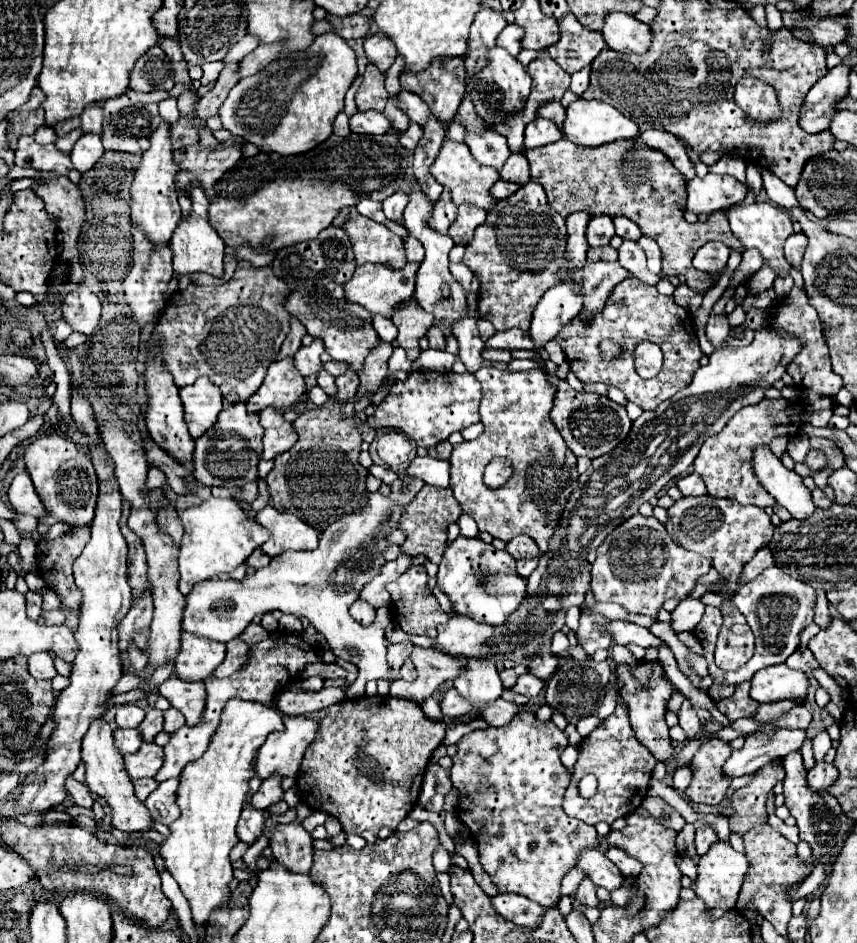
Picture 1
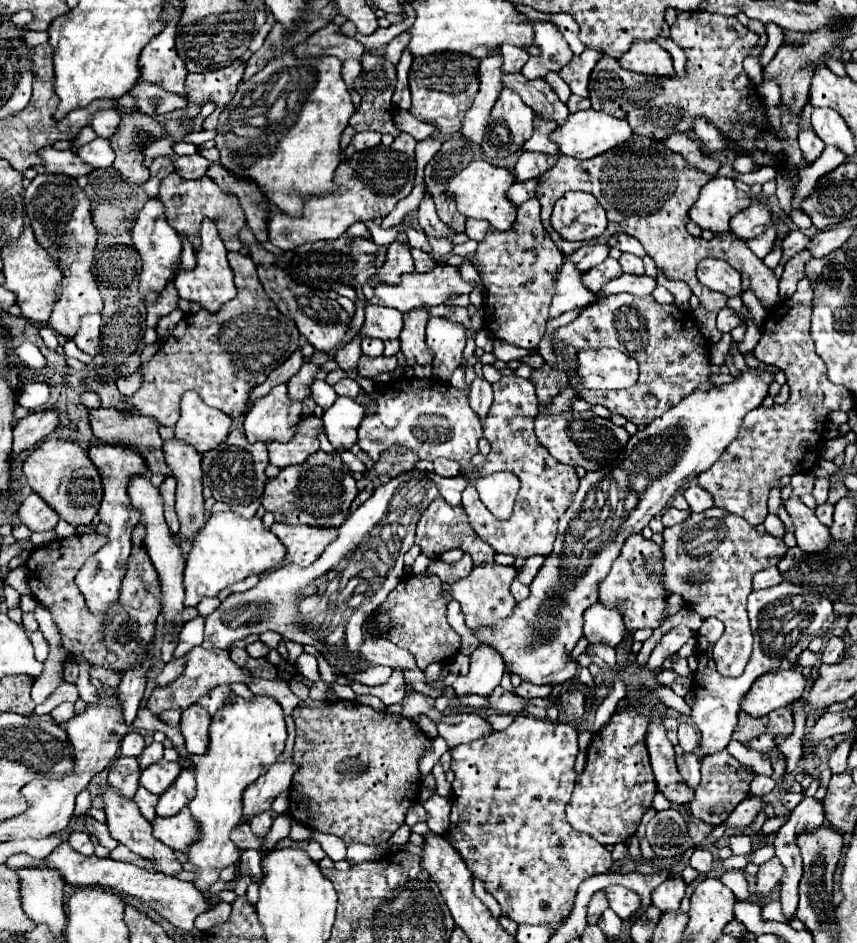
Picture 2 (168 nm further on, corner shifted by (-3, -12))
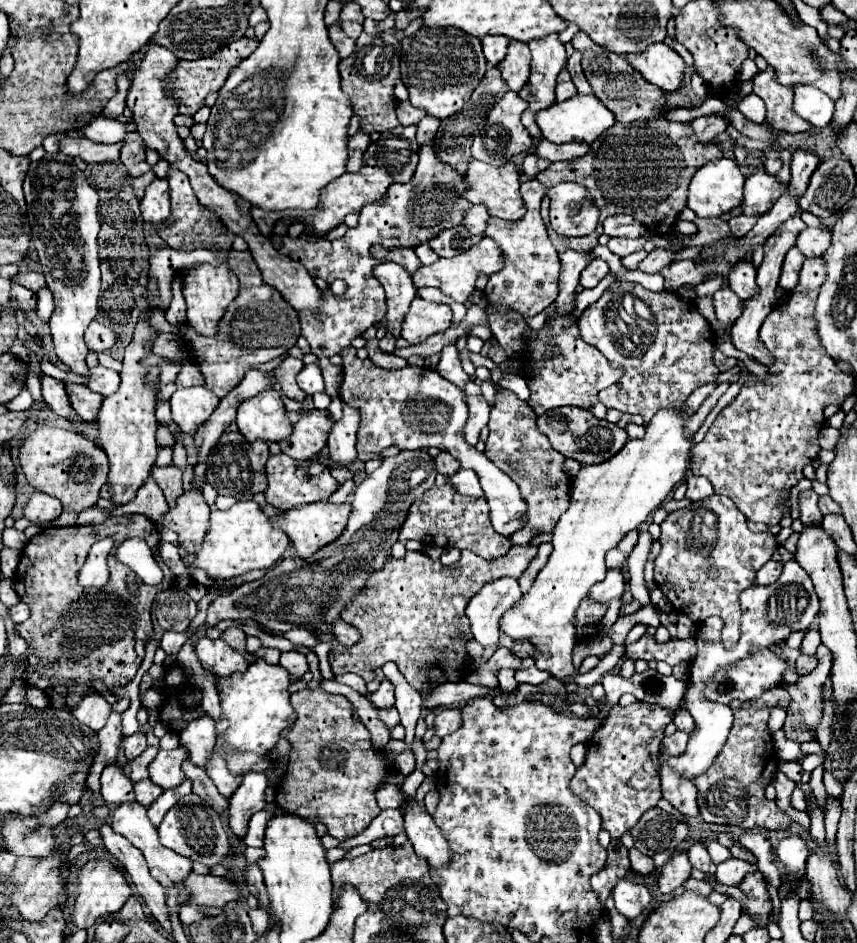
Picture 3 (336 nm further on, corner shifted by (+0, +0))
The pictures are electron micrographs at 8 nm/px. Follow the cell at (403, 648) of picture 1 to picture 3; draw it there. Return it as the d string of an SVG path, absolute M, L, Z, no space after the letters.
M385 678L385 680L381 682L379 690L369 696L369 700L371 700L375 706L379 706L379 708L393 706L393 704L395 704L395 698L393 698L393 684Z

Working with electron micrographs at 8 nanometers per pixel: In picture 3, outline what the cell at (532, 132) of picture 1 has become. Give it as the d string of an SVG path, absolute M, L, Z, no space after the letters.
M557 34L545 36L545 40L529 42L529 50L531 50L531 76L525 88L521 88L519 92L529 102L529 108L523 112L521 122L533 136L533 140L541 140L543 136L535 122L535 114L555 104L555 80L557 74L565 68L567 52Z

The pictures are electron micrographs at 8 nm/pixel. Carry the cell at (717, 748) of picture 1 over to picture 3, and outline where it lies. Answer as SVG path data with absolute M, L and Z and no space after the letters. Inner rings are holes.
M777 686L761 700L749 700L749 702L739 702L733 700L731 710L735 714L735 724L731 728L731 736L727 738L723 750L715 758L713 766L695 778L695 786L699 790L699 812L705 822L715 822L715 824L735 824L743 828L755 828L763 826L769 830L783 830L789 826L791 818L783 814L775 802L769 802L765 798L765 786L771 782L777 770L777 754L773 746L773 738L767 732L767 720L769 712L774 706L782 706L787 709L789 706L789 692L785 686ZM725 778L735 780L735 782L725 782Z

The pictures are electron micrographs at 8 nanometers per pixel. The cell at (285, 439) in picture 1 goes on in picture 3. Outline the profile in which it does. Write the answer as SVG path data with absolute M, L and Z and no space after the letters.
M333 402L327 410L301 412L291 438L281 440L281 452L293 460L313 458L325 444L329 428L341 418L341 402Z

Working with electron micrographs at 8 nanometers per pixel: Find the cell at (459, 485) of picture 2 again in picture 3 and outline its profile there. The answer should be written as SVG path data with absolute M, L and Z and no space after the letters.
M457 470L455 474L451 474L449 484L453 484L453 488L463 494L463 496L483 496L481 486L479 486L479 478L473 470Z

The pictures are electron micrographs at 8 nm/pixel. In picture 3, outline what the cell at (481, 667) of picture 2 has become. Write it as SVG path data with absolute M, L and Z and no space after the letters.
M499 578L491 584L485 584L477 596L467 604L467 618L471 622L473 638L483 648L499 646L499 616L521 598L521 588L517 578Z

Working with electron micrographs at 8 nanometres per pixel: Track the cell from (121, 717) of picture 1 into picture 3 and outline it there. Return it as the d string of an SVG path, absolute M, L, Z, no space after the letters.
M143 732L131 734L131 736L123 736L123 750L127 760L133 760L133 756L139 756L143 750L147 748L147 740Z

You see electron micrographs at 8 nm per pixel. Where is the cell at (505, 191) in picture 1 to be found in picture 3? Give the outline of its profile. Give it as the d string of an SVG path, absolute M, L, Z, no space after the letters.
M527 154L527 156L525 156L525 160L523 160L523 166L521 166L521 172L523 172L525 176L535 178L535 176L537 176L541 170L545 170L549 164L551 164L551 162L541 160L541 158L533 156L533 154Z

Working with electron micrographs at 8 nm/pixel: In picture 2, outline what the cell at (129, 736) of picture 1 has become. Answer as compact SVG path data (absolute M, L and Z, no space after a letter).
M118 756L108 772L108 784L112 784L112 788L116 788L122 796L128 798L134 798L134 792L140 786L138 778L140 778L138 758Z

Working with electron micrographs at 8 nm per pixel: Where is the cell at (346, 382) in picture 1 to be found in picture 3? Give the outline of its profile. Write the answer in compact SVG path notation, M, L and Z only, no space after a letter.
M343 402L343 416L329 432L329 456L335 464L347 466L357 458L355 432L359 428L359 410Z

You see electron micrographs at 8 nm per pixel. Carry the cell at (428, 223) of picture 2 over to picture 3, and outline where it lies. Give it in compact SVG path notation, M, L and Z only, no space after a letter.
M453 226L449 230L443 230L439 236L433 236L431 240L427 240L427 244L439 256L453 258L471 246L471 234L465 226Z

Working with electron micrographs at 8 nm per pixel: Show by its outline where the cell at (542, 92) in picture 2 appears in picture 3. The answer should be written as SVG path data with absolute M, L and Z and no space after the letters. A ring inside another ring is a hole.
M511 40L507 56L501 64L497 64L497 68L501 70L501 76L507 82L507 86L511 84L509 86L511 90L515 90L515 92L521 90L529 78L529 48L527 48L527 44L519 42L519 40ZM509 74L513 74L511 82L509 82ZM517 74L521 74L521 76L517 76ZM517 80L523 80L523 82L517 82Z

